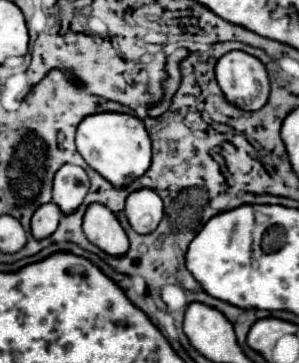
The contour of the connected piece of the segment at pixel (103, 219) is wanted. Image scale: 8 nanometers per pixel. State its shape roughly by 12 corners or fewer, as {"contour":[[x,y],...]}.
{"contour":[[91,204],[83,218],[87,240],[123,256],[129,240],[107,206]]}

